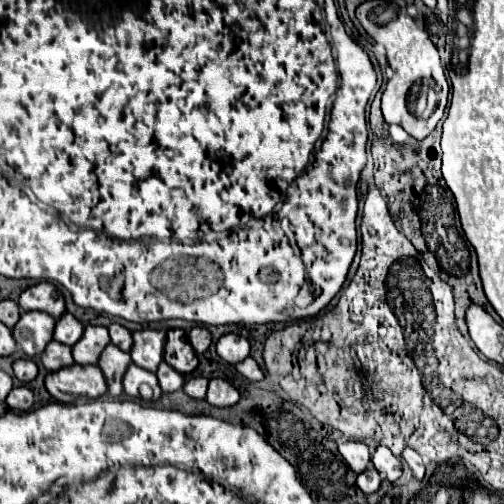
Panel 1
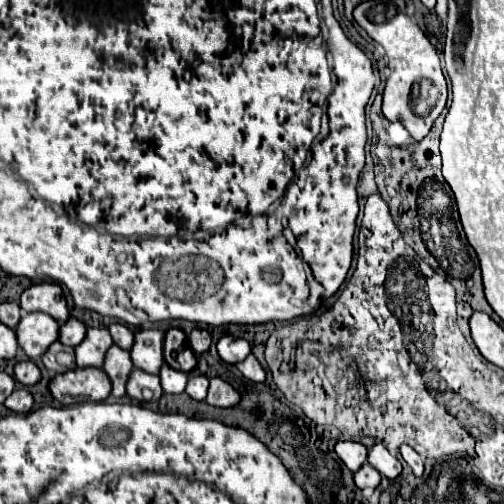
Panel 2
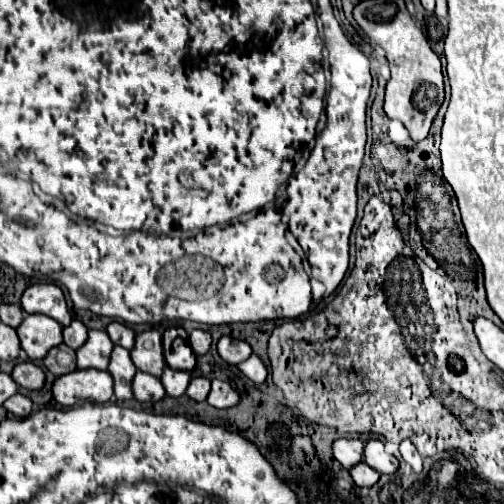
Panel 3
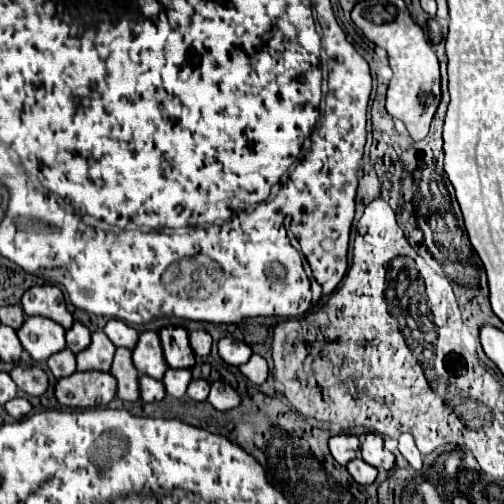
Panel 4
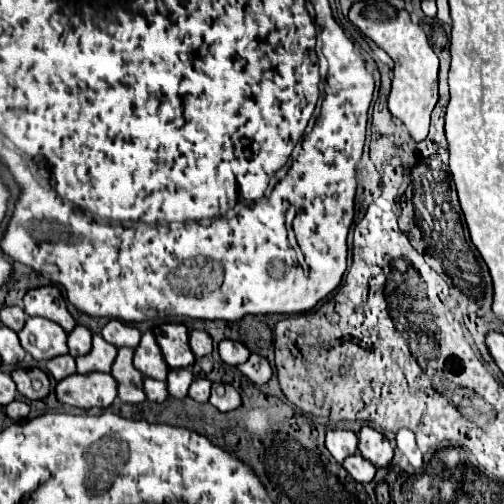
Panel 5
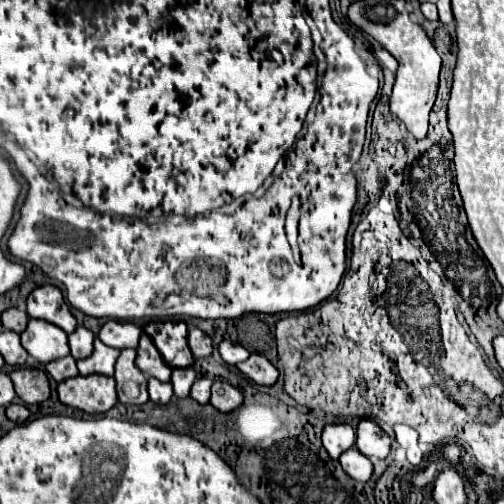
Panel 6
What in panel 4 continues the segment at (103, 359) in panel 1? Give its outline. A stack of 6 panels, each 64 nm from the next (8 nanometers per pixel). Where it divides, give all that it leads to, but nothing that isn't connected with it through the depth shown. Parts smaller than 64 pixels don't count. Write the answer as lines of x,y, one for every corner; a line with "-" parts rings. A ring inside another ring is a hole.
118,348
110,374
118,380
118,392
116,396
120,400
134,402
140,398
138,392
138,370
132,364
132,352
128,348

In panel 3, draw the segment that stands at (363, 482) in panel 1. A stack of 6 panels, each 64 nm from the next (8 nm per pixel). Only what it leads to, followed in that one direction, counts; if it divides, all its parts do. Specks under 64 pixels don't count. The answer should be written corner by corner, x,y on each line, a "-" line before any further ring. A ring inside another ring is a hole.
364,462
356,464
350,470
350,474
352,474
356,486
360,486
360,488
370,488
370,486
374,486
380,480
380,474
374,468
370,468
368,464
364,464

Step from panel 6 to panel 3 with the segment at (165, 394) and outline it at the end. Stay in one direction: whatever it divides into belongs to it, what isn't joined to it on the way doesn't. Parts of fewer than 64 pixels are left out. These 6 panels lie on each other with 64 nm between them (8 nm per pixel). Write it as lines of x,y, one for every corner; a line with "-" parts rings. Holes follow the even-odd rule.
138,372
134,376
132,392
134,392
134,398
138,402
156,402
166,394
162,382
156,376
148,376
144,372

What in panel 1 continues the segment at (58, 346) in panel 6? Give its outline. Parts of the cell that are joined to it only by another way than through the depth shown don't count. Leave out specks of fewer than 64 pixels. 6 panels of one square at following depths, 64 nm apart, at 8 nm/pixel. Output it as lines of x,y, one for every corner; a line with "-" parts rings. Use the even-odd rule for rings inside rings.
24,312
18,324
12,328
16,344
24,350
28,358
34,358
44,352
46,344
52,340
54,318
46,312

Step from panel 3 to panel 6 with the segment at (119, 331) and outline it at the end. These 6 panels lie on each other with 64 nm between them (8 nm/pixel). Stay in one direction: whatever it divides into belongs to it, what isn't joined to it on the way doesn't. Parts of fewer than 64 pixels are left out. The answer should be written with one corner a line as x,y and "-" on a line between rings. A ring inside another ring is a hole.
108,320
100,332
98,332
98,338
106,344
106,346
112,346
112,348
136,348
138,340
140,340
140,334
142,330
132,324
132,322
120,322
120,320

